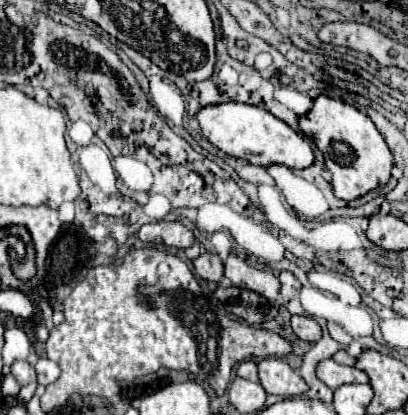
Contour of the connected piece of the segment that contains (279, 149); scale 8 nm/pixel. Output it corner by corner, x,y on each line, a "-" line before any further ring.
221,103
213,107
203,107
197,113
197,121
211,145
251,165
259,165
259,167
287,165
291,169
307,169
315,161
313,149
305,141
305,137
293,131
285,121
277,119
275,115
271,115
261,107
245,105
245,103

